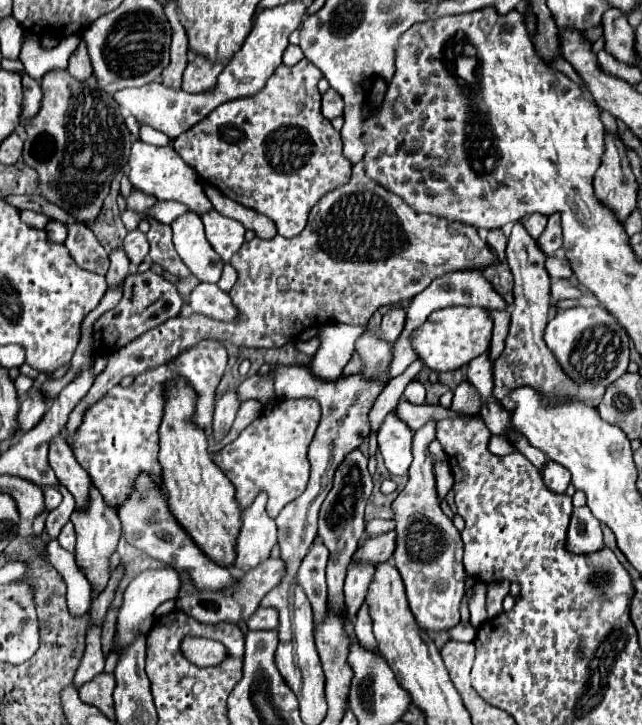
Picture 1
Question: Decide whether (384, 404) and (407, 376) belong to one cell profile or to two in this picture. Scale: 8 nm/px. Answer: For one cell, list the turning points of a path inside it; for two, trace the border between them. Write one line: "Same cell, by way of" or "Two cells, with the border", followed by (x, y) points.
Same cell, by way of (396, 391)

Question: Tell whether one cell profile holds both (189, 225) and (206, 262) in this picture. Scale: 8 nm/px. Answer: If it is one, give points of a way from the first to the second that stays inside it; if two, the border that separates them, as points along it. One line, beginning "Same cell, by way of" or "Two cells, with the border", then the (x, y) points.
Same cell, by way of (192, 253)

